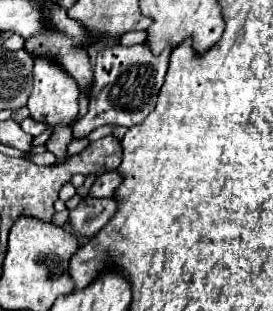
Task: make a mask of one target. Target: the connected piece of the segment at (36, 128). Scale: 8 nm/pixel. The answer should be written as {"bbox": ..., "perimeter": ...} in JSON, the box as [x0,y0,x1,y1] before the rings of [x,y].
{"bbox":[20,117,47,137],"perimeter":[[[30,117],[21,122],[20,125],[25,133],[31,133],[31,137],[37,137],[47,129],[45,123],[35,122]]]}

